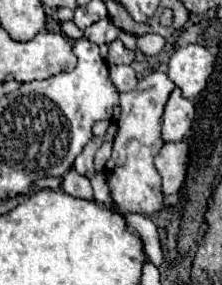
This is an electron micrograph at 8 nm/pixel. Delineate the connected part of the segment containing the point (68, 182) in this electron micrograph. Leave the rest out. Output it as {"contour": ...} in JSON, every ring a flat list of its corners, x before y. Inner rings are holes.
{"contour":[[70,168,70,170,62,176,62,190,68,192,70,196,76,196,76,198,94,200,94,198,92,198,90,180,88,180,86,176,80,176,74,168]]}

